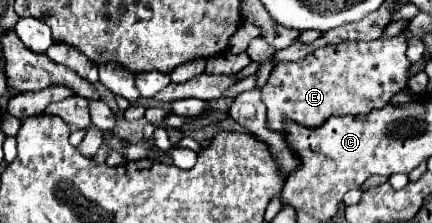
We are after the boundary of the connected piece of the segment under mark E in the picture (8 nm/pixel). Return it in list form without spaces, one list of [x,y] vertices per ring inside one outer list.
[[[400,34],[372,42],[338,42],[318,48],[302,60],[276,62],[262,88],[262,102],[268,108],[268,128],[284,132],[286,120],[306,128],[318,128],[330,116],[366,116],[374,108],[384,108],[394,94],[408,86],[410,60],[404,38]]]

